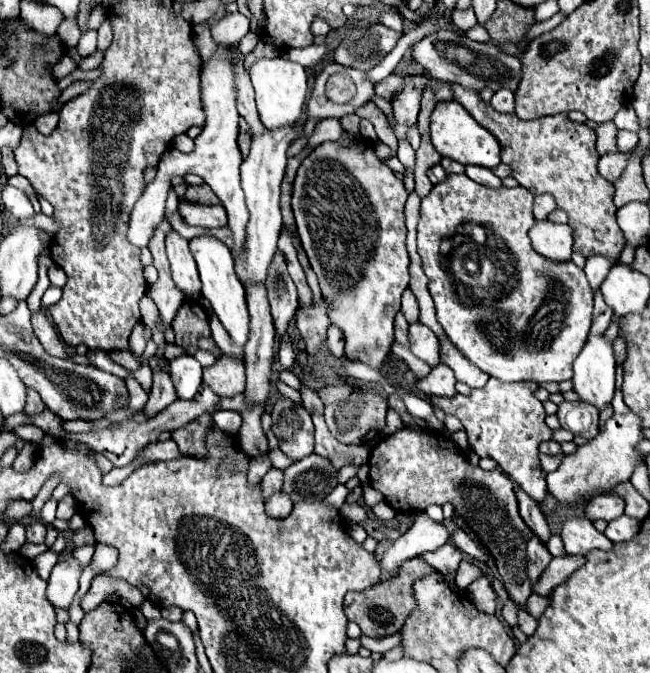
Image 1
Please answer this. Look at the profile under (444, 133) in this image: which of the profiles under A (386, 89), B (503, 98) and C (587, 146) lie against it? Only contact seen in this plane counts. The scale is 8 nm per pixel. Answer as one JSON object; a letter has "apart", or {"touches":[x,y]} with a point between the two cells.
{"A":"apart","B":"apart","C":{"touches":[481,126]}}

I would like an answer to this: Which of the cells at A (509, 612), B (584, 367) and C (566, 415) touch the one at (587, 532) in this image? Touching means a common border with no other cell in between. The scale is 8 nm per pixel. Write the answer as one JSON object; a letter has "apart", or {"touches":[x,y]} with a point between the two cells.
{"A":"apart","B":"apart","C":"apart"}

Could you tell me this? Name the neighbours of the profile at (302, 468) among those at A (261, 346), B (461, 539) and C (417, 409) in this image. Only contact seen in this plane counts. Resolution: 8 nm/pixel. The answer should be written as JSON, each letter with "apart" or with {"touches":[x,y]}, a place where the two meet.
{"A":"apart","B":"apart","C":"apart"}

